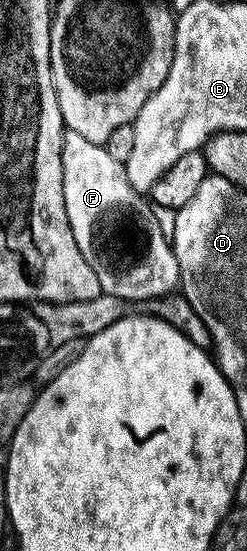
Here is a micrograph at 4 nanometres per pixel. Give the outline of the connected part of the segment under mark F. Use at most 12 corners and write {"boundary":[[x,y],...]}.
{"boundary":[[62,144],[78,252],[105,294],[171,295],[178,260],[107,145]]}

